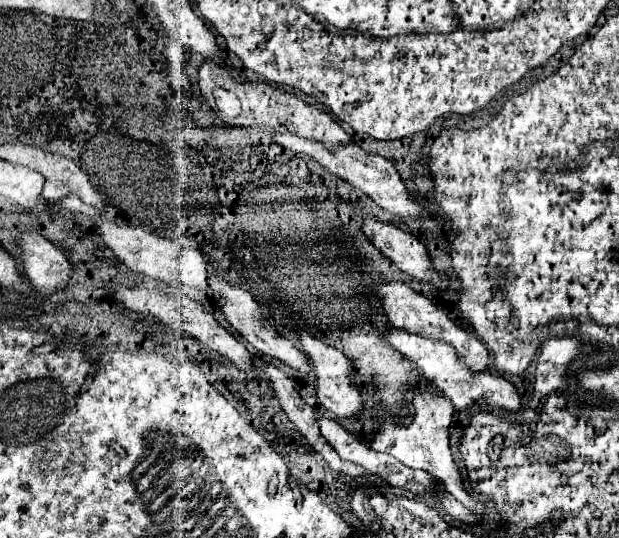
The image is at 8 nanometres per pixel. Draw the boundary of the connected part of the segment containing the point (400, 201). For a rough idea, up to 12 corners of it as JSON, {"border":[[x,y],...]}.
{"border":[[271,131],[275,143],[305,153],[405,219],[425,211],[409,199],[393,163],[339,145]]}

